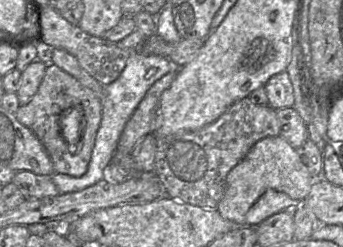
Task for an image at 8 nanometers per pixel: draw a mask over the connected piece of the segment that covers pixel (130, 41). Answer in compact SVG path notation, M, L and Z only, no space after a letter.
M135 29L131 34L117 42L120 48L129 49L130 56L126 66L119 77L112 83L103 87L102 95L102 117L99 129L96 134L95 143L91 159L85 174L74 177L61 173L54 173L52 179L60 194L83 190L98 181L104 179L104 170L113 160L113 155L117 149L119 137L125 124L145 96L148 89L162 76L170 71L177 71L181 66L158 55L142 55L135 52L135 48L146 38L139 30Z

